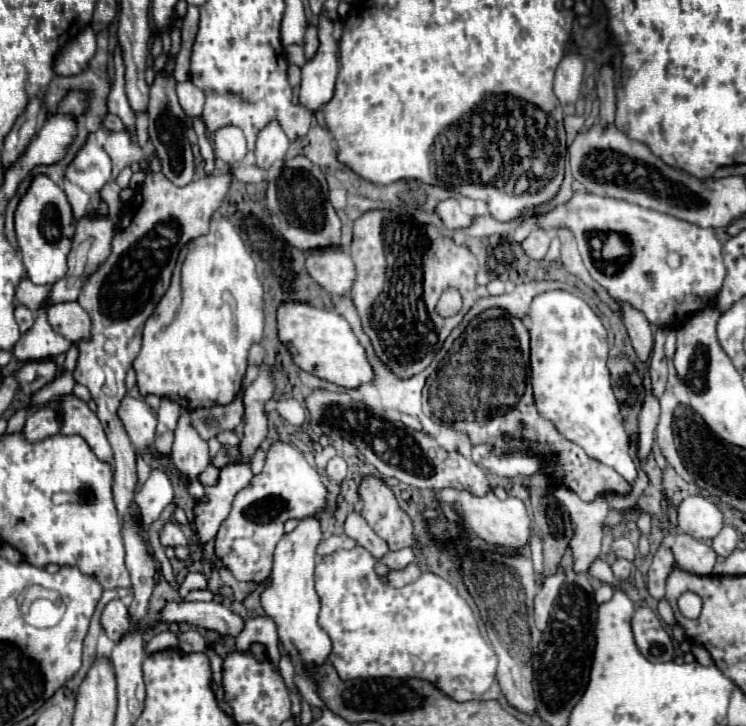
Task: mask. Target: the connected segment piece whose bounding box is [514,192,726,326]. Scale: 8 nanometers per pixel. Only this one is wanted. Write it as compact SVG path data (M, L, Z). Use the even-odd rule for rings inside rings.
M574 192L566 204L556 206L550 214L522 220L514 232L514 240L522 242L534 228L556 230L562 226L574 232L590 276L606 288L614 300L634 306L634 310L640 310L654 326L678 326L688 314L700 310L702 304L714 302L722 288L726 268L722 264L722 244L714 228L694 226L670 214L646 210L616 198ZM596 232L620 234L628 242L628 258L610 262L604 260L602 254L592 252L590 240Z

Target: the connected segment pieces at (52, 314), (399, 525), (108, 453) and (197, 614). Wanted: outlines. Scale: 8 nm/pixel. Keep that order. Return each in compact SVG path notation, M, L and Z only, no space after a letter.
M78 302L52 304L48 308L48 322L54 328L54 332L64 336L72 344L80 340L90 340L92 322Z
M366 478L360 486L360 494L364 500L360 514L366 518L370 528L388 542L390 550L414 546L412 522L400 510L386 482L378 478Z
M66 396L62 398L62 434L78 434L82 436L92 452L106 464L112 464L114 454L112 446L106 438L106 432L96 416L88 408L88 404L76 396Z
M170 602L162 610L164 622L188 622L206 630L214 630L220 636L238 636L244 628L244 618L222 602Z

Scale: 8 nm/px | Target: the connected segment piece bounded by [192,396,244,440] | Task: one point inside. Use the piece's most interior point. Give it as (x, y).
(211, 422)

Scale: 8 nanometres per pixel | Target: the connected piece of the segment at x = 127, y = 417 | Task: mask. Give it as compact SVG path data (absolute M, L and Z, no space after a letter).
M126 396L120 404L118 416L124 422L124 428L132 444L138 450L152 452L154 442L156 442L156 426L158 426L156 410L152 410L142 398Z

